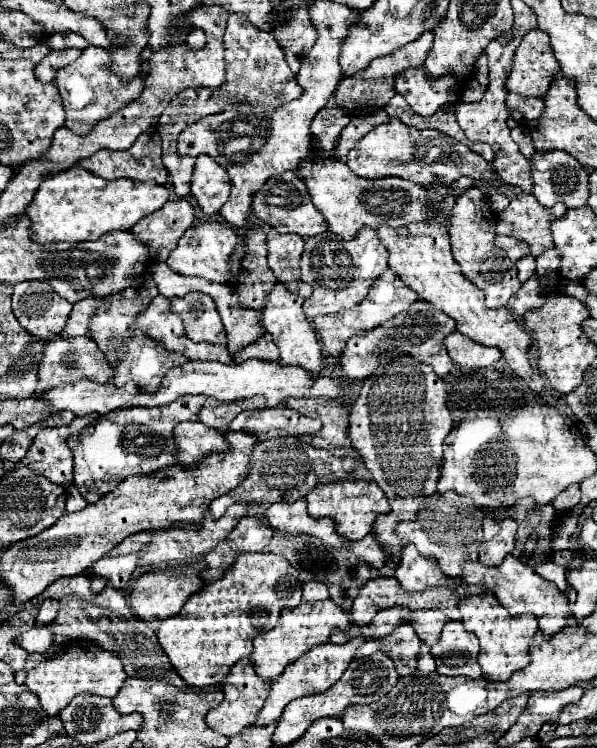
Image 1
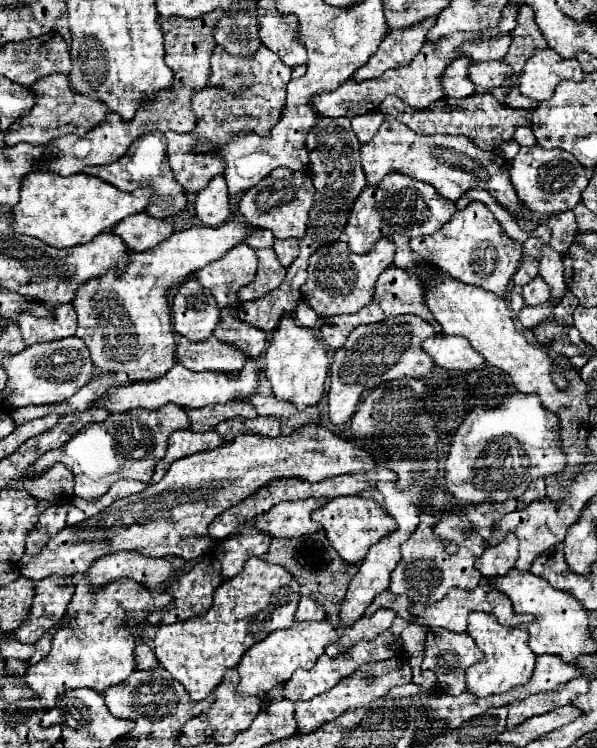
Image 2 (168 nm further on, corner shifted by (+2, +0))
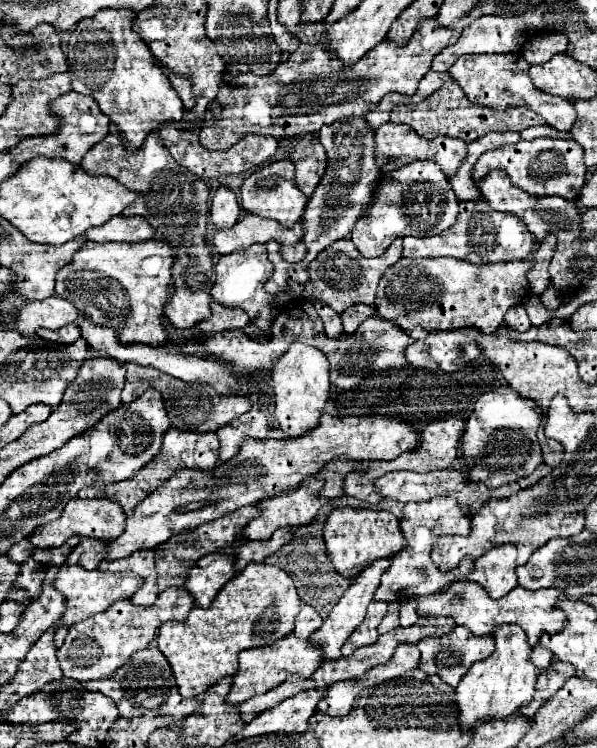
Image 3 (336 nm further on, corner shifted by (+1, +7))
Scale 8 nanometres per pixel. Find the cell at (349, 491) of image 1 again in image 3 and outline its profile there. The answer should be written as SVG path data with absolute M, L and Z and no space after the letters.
M337 507L327 515L323 539L333 561L333 567L343 575L353 579L363 567L371 565L379 557L391 557L405 547L405 537L399 527L399 519L389 511L379 509L353 509Z

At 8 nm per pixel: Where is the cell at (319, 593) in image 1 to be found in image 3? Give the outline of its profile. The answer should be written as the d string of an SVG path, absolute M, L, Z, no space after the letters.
M301 605L301 611L295 621L295 635L301 639L309 639L309 635L315 629L319 629L321 623L323 623L323 619L319 617L319 613L311 605Z

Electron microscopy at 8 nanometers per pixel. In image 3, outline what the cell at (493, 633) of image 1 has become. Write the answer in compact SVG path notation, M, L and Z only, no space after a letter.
M503 625L495 631L495 651L487 659L473 663L455 689L461 713L459 721L465 729L473 727L477 721L483 721L483 717L503 719L519 713L519 707L533 699L537 669L531 663L531 651L533 647L527 643L527 635L519 625Z

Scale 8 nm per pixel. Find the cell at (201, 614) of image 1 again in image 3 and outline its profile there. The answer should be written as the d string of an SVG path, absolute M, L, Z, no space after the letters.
M251 561L215 597L209 609L193 609L185 621L167 621L159 627L157 645L167 657L179 693L197 697L221 677L237 671L237 655L249 647L271 645L293 631L301 599L293 579L277 565Z

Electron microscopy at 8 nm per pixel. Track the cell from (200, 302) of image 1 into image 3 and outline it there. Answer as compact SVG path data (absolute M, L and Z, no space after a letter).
M111 123L107 139L97 143L83 157L81 167L87 173L109 175L117 179L127 189L135 189L139 199L129 205L123 215L143 215L165 239L169 239L179 249L175 251L173 263L173 285L175 293L165 307L167 319L179 327L189 329L199 321L211 317L211 287L213 287L213 249L207 245L207 211L209 211L209 185L191 175L185 167L181 167L167 147L163 147L159 135L149 135L147 143L131 155L127 147L123 147L123 135L119 135L117 127Z

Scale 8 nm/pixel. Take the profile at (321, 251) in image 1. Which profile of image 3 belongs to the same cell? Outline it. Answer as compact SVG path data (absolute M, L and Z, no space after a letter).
M351 239L335 241L311 261L311 265L307 269L309 281L303 285L303 297L321 301L337 313L343 313L347 307L351 307L355 303L369 305L375 299L379 279L383 277L383 273L391 265L395 265L401 259L401 255L403 255L401 253L401 239L395 239L395 243L391 243L391 247L383 255L373 257L373 259L359 255L359 251L357 251L357 247L353 245Z

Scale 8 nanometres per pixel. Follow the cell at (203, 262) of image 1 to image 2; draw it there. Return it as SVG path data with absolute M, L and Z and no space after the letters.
M242 244L230 250L230 254L224 254L222 260L210 262L210 266L198 270L196 278L214 294L218 308L226 310L242 302L238 292L242 286L254 280L256 270L258 258L254 250L248 244Z

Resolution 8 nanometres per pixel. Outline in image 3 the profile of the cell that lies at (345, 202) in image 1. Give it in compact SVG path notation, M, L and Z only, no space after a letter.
M411 161L405 167L385 173L373 201L367 207L367 215L357 219L351 241L363 257L381 255L397 237L429 237L439 235L455 223L459 211L459 199L455 197L443 171L431 161Z

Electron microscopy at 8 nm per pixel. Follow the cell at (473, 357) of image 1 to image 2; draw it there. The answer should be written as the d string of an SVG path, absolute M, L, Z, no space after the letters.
M432 336L422 342L422 350L446 370L474 370L484 364L484 358L462 336Z

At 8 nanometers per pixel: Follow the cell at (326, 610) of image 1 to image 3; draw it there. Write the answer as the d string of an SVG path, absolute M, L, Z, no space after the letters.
M295 633L279 639L273 645L241 651L239 653L239 671L233 679L233 687L227 695L227 701L229 703L243 703L243 701L251 699L253 695L265 693L265 691L281 685L293 673L309 677L319 667L321 655L323 655L323 647L317 647L315 643L311 643L311 639L307 639L307 641L299 639Z

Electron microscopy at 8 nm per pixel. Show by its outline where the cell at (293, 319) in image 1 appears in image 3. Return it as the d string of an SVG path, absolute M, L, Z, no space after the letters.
M293 341L289 345L289 351L285 351L277 359L271 371L271 379L275 387L275 415L285 435L299 437L309 429L313 429L319 423L319 415L323 411L323 405L329 397L329 387L331 387L329 361L325 353L301 341Z

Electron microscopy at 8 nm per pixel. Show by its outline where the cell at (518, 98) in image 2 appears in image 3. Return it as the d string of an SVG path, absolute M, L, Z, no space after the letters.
M507 53L507 55L463 55L453 63L449 73L455 77L459 87L465 91L465 95L473 103L481 103L495 109L507 109L507 107L529 107L531 111L539 113L547 125L569 131L571 123L575 121L575 109L567 99L555 99L553 95L547 95L533 87L529 75L527 75L529 63L523 59L521 53Z

